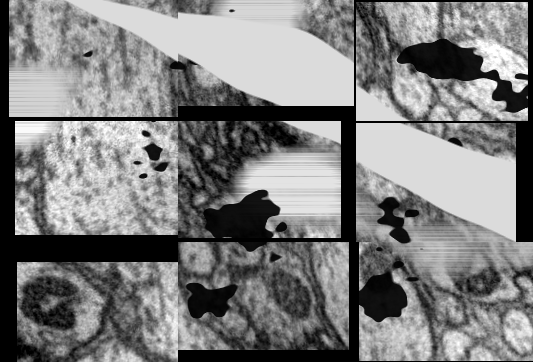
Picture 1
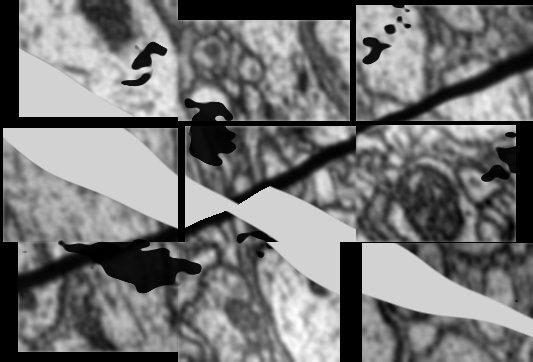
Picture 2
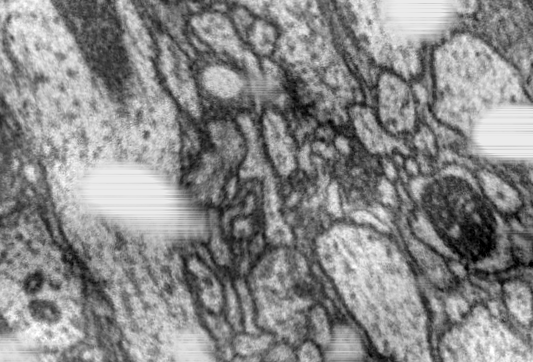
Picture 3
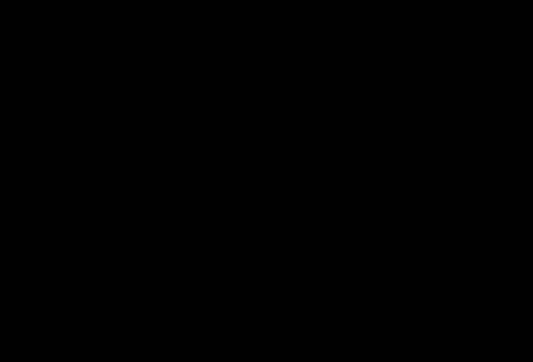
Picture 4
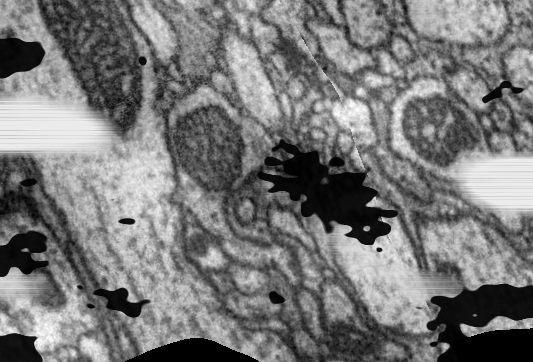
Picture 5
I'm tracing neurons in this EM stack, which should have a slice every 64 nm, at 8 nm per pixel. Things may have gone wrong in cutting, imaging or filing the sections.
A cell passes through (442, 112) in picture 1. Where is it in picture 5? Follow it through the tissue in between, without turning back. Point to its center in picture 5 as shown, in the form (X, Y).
(400, 50)

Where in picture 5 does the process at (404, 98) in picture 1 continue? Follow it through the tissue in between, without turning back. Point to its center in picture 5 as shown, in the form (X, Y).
(368, 28)

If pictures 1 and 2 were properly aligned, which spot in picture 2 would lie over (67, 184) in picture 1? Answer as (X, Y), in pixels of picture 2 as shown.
(43, 233)

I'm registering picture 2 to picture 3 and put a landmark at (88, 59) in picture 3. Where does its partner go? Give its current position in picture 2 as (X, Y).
(105, 57)

